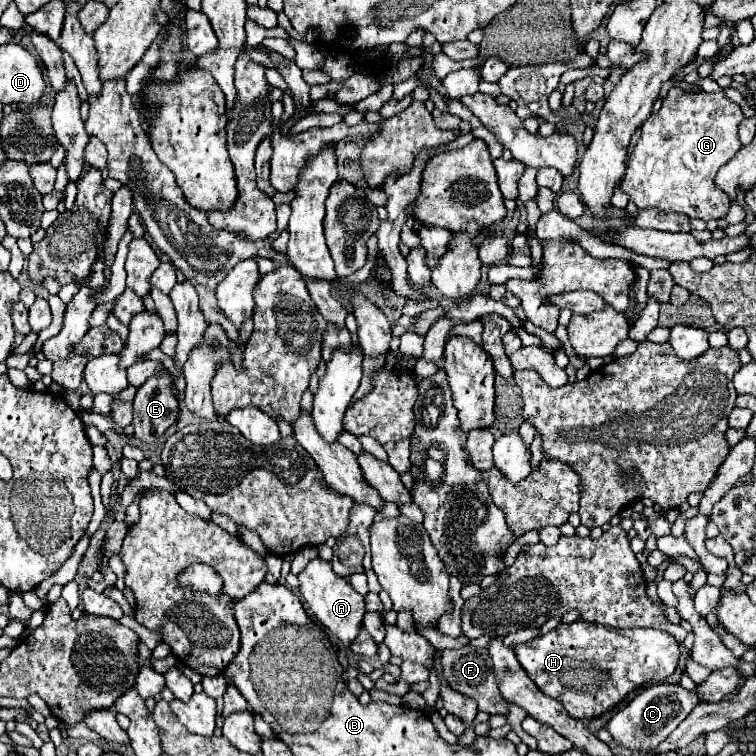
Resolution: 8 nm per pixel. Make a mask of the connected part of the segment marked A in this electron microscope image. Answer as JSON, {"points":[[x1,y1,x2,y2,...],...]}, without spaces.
{"points":[[321,557,313,559,299,573,299,591,301,591,301,597,307,601,309,609,313,611,315,619,319,619,329,631,333,631,345,645,349,645,357,637,359,627,361,627,361,619,365,615,363,595,359,595,347,579,335,575,329,561,323,561]]}

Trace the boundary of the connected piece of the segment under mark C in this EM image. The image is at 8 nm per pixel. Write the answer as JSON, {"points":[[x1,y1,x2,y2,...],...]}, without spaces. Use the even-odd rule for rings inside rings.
{"points":[[655,683,645,689,641,689,627,705,625,709,617,711,609,723,605,725,609,733,613,735,615,743,625,745,631,751,647,753,653,747,657,747,667,735,699,705,697,691,687,691,679,683]]}

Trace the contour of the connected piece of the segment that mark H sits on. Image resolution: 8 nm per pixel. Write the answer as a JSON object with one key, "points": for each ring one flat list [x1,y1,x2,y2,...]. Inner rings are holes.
{"points":[[583,619,561,623,557,629,513,647,519,663,535,685,559,699,575,719,599,717,629,693,667,679,679,661,679,643,657,629,613,629]]}

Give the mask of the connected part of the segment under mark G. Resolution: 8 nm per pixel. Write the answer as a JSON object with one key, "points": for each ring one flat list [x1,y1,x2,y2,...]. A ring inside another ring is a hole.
{"points":[[675,87,663,101,661,111,643,123,643,133,633,149,621,189,641,209,675,211,703,221,725,217,731,201,715,187,713,179,719,167,741,149,737,137,741,119,741,107,729,101,725,93,683,95]]}

